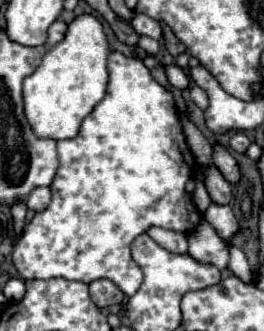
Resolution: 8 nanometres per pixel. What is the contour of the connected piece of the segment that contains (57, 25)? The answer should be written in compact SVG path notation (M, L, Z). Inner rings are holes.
M55 21L47 31L47 45L53 47L55 43L59 43L63 39L63 35L65 35L65 29L67 29L67 25L63 21Z

